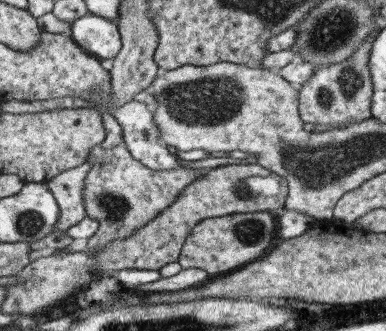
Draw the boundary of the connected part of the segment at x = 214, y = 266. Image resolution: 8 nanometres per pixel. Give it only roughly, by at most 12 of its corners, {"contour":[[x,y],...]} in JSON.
{"contour":[[275,213],[203,218],[177,262],[229,273],[275,245]]}

